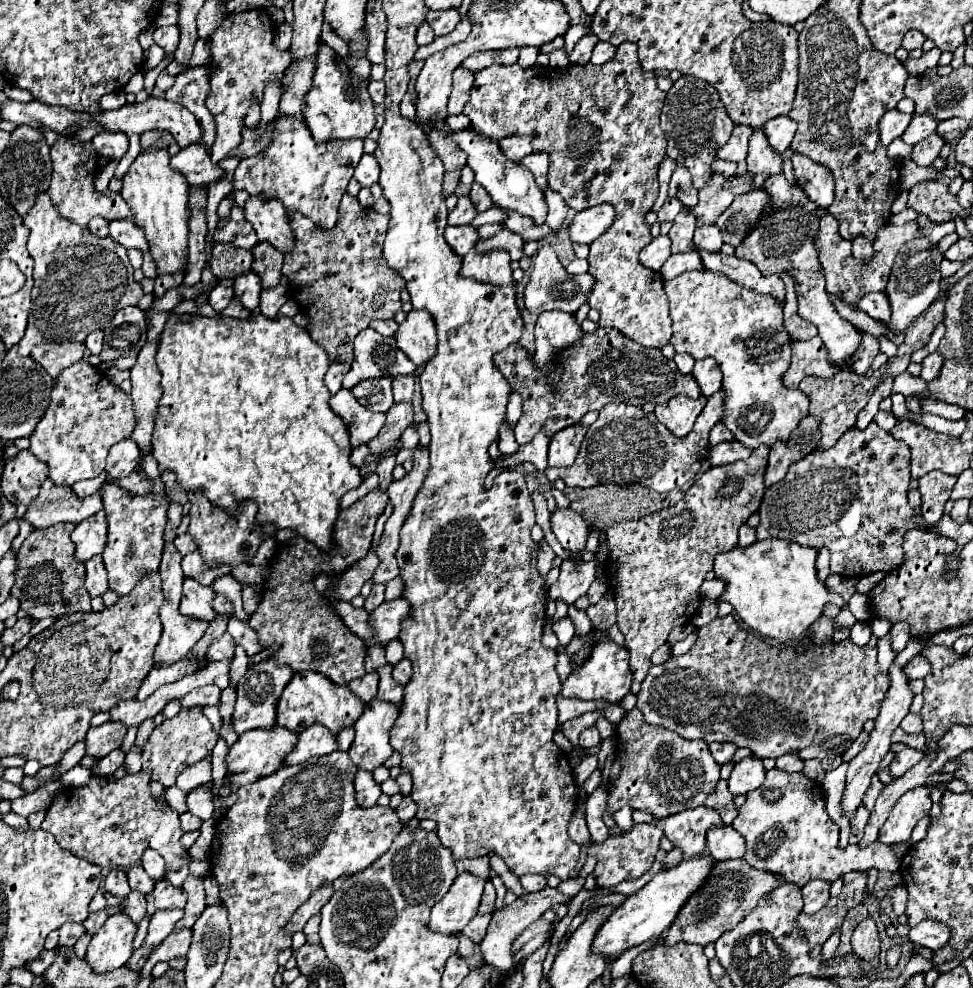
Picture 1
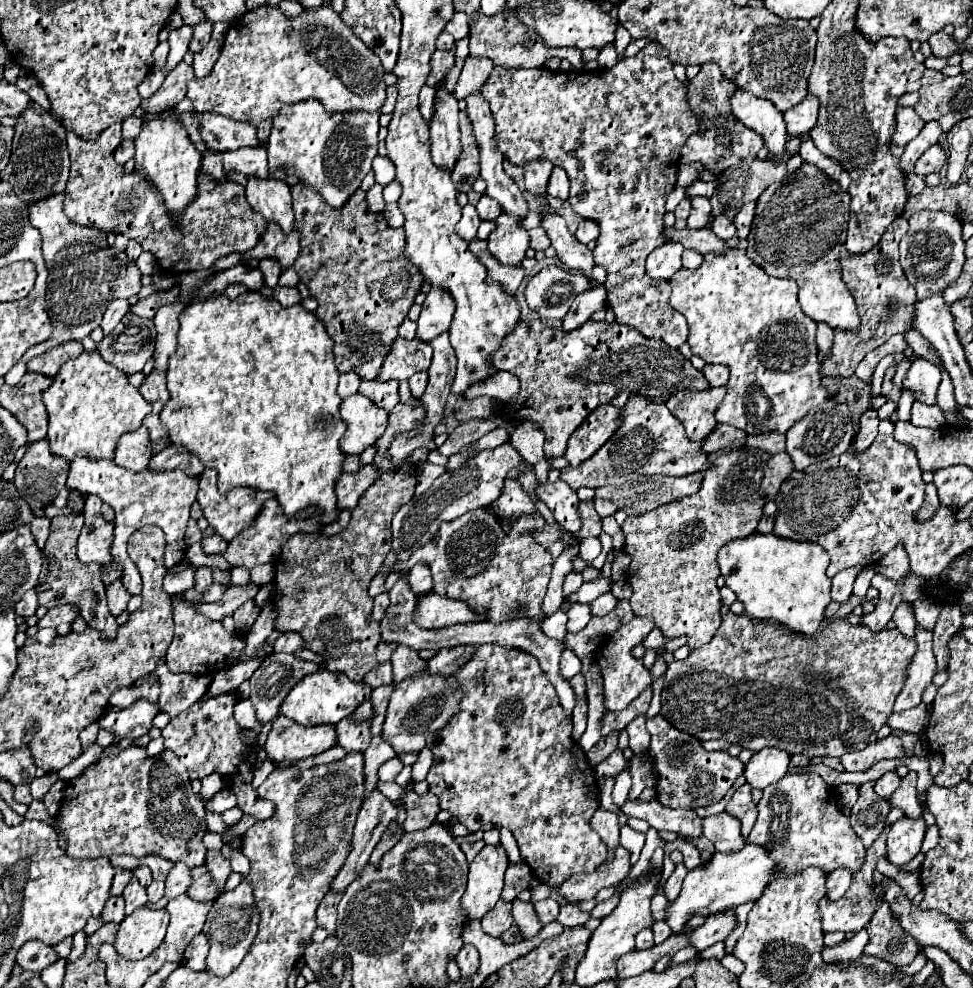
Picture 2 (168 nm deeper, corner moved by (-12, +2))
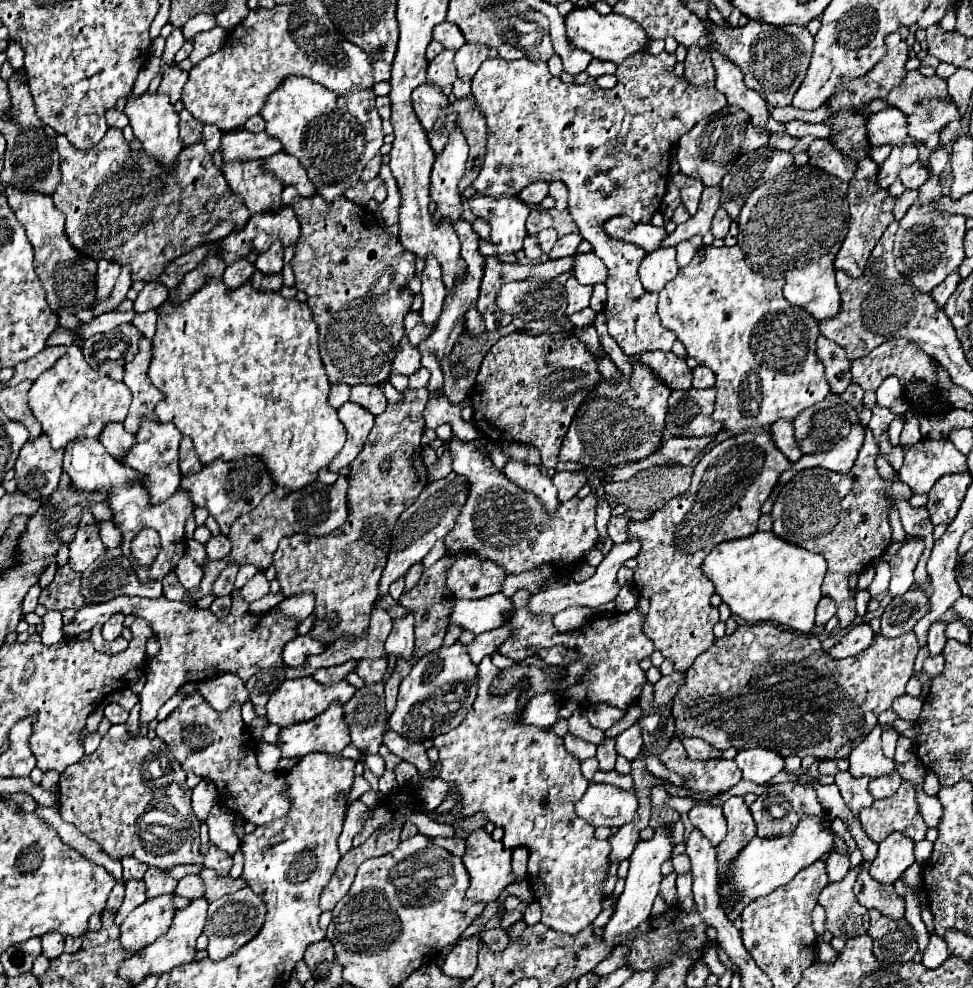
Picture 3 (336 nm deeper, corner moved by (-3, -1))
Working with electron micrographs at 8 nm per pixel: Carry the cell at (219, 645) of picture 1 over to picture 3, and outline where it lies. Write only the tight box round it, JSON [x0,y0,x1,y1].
[209,596,232,619]

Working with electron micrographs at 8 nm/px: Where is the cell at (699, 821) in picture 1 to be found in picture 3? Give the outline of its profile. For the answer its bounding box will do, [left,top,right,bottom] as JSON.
[576,782,638,826]

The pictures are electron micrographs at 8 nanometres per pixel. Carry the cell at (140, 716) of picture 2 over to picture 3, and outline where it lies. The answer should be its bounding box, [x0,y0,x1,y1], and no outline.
[62,566,296,724]

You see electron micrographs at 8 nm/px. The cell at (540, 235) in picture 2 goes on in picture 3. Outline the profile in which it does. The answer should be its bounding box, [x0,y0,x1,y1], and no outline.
[532,228,558,254]

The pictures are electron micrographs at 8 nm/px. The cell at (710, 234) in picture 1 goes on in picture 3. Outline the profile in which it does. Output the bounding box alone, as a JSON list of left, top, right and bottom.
[710,210,730,238]

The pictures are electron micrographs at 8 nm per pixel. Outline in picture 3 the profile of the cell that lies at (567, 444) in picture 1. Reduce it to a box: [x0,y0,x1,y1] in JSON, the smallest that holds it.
[560,358,670,466]

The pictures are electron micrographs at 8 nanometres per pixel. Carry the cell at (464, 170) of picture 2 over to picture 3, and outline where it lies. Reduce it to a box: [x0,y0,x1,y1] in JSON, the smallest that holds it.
[454,102,486,192]

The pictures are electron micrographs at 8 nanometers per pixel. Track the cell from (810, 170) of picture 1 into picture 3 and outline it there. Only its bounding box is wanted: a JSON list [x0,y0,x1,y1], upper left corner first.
[808,140,852,182]

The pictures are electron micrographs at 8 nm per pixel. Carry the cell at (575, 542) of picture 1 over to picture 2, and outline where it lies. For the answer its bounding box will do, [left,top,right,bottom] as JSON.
[535,479,581,533]

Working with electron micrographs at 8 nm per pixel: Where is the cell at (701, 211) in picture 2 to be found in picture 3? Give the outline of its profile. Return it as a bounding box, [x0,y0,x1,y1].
[680,180,704,216]

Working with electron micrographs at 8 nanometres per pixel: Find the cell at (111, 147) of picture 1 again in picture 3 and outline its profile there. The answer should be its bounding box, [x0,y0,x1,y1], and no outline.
[106,110,128,130]

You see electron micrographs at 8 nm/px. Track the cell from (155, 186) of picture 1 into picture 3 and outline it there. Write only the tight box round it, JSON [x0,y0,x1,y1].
[124,94,184,170]

